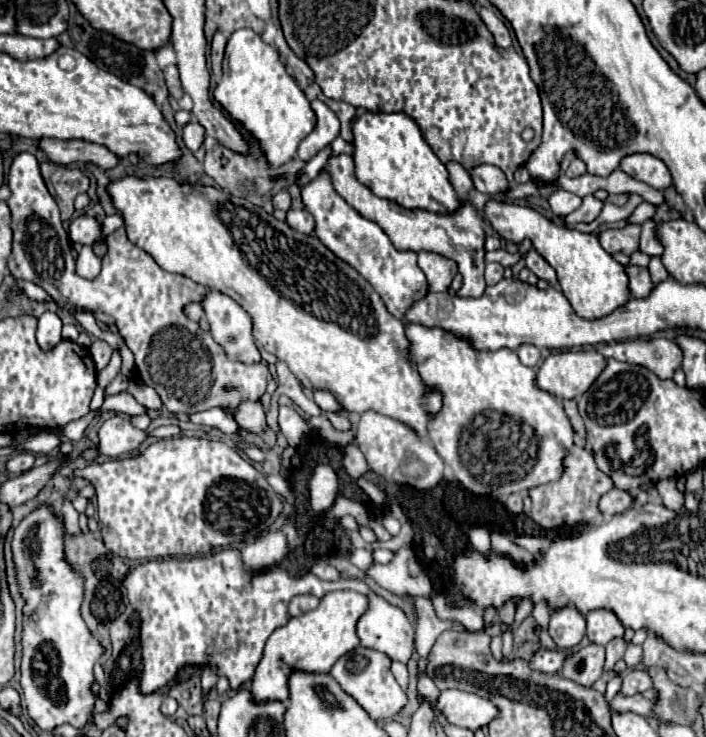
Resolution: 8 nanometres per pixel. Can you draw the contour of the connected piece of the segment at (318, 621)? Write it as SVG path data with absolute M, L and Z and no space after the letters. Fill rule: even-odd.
M333 591L329 595L325 595L319 603L317 609L301 615L301 617L291 617L287 625L275 629L271 633L271 637L267 639L265 643L265 649L263 649L263 659L259 661L253 677L251 677L251 685L249 685L249 691L251 691L251 699L253 703L261 705L261 703L269 703L269 701L287 701L289 699L289 675L293 671L305 671L305 673L329 673L329 667L333 667L333 663L353 651L357 645L359 645L359 639L357 639L357 633L355 633L355 623L357 619L365 613L365 607L367 607L367 599L365 595L357 593L357 591Z

